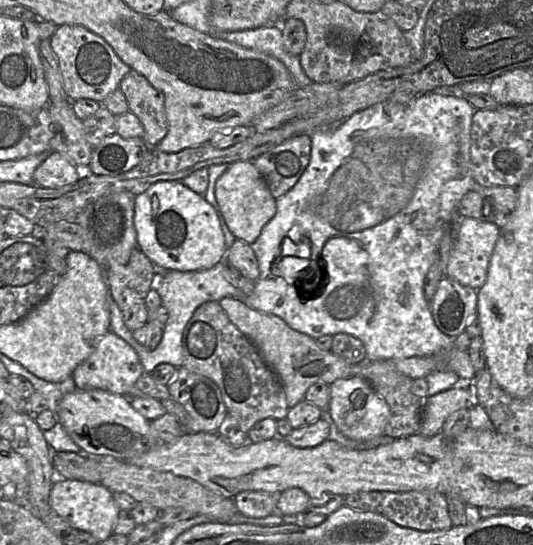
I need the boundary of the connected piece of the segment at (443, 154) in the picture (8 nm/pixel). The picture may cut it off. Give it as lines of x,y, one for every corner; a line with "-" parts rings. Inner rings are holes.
429,92
415,96
408,103
391,102
389,100
376,103
352,114
333,131
315,131
311,135
311,157
307,168
294,187
276,200
276,214
263,228
258,239
251,244
260,270
259,278
254,282
254,290
251,295
244,296
237,287
226,279
222,263
218,263
207,270
191,272
169,270
154,265
153,288
161,298
161,305
169,313
169,318
163,328
162,339
159,345
155,349
150,350
133,338
132,332
124,324
122,311
113,300
108,289
107,301
110,311
110,330
124,339
136,351
145,374
150,374
157,365
162,363
170,364
176,368
183,366
182,334
193,313
203,303
210,301
219,302
225,297
235,298
252,309
275,315
285,321
290,328
306,334
313,339
318,339
325,335
334,336
340,333
352,335
363,343
366,350
366,362
435,356
443,351
450,350
454,338
442,333
435,325
430,303
427,302
424,296
424,281
431,265
437,259
439,243
447,224
455,212
459,211
460,200
468,191
474,190
476,185
479,185
472,176
470,158
470,133
475,110
476,108
461,96
447,96
-
293,242
299,251
295,251
294,253
285,252
285,245
288,244
288,248
290,248
289,245

